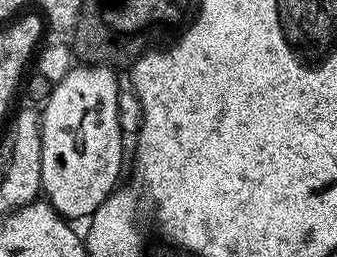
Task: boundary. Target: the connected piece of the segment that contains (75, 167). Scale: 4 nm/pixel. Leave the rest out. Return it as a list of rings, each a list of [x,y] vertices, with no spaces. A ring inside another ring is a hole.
[[[77,65],[61,82],[51,87],[52,95],[42,106],[40,189],[48,205],[65,220],[91,219],[92,213],[121,181],[124,134],[120,131],[120,82],[116,74],[115,69],[107,66]]]

